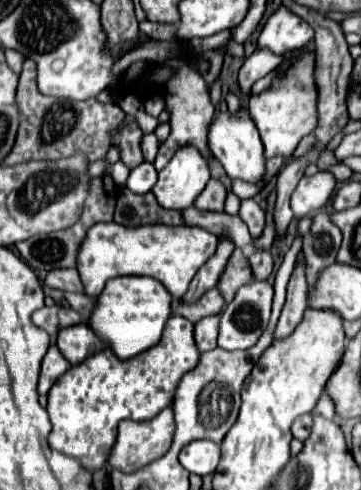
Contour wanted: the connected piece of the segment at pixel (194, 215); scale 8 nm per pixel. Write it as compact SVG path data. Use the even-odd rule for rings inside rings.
M190 207L184 211L184 221L188 225L196 225L202 229L208 229L216 237L226 237L234 243L234 247L252 245L254 237L250 235L246 223L238 215L228 215L224 211L200 211L196 207Z

